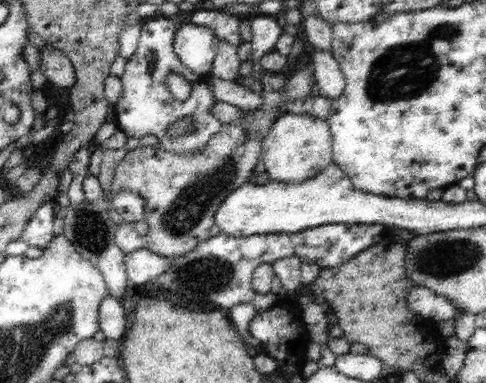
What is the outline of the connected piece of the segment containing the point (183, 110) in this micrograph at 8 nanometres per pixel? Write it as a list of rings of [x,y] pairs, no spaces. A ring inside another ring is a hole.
[[[169,16],[151,19],[142,25],[141,38],[135,55],[127,61],[125,73],[121,75],[121,98],[115,113],[117,129],[127,137],[140,139],[146,135],[155,135],[160,147],[165,151],[197,152],[201,151],[212,135],[221,131],[222,123],[211,113],[211,106],[218,102],[211,96],[210,86],[204,77],[185,68],[177,58],[173,48],[174,36],[179,25]],[[170,73],[185,77],[189,84],[195,86],[186,101],[178,101],[167,89],[165,80]],[[189,117],[189,129],[177,137],[166,137],[167,128],[178,119]],[[193,130],[193,133],[190,131]]]

